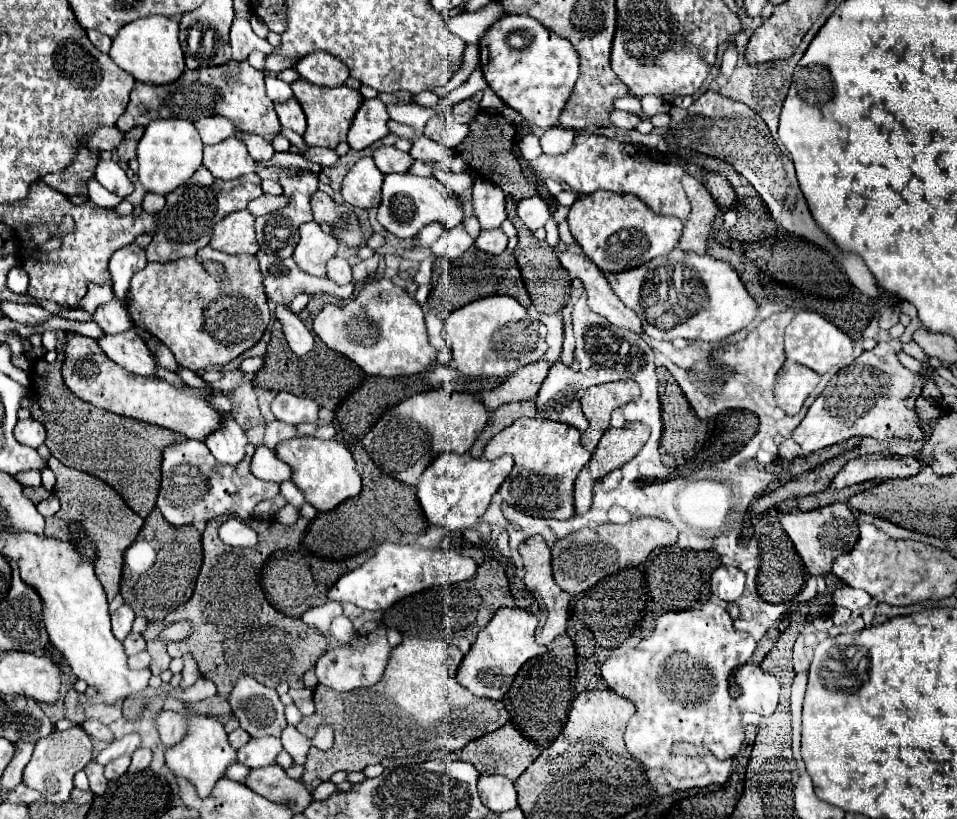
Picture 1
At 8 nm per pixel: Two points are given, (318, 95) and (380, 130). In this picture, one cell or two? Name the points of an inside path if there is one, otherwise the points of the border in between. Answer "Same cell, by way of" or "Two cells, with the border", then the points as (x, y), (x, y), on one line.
Two cells, with the border (347, 141), (350, 124), (352, 124), (358, 108), (360, 108), (365, 99)

